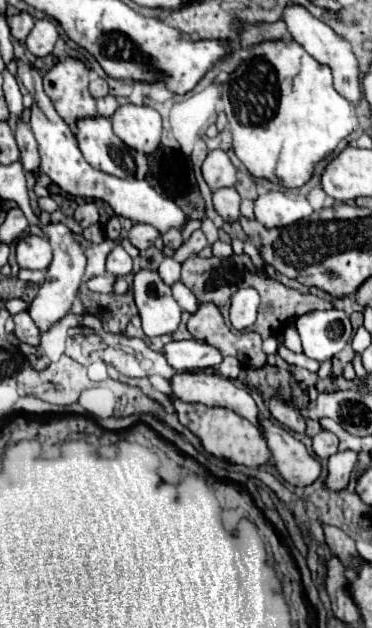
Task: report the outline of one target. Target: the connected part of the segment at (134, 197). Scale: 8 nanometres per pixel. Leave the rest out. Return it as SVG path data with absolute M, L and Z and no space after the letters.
M17 60L17 76L21 78L23 86L29 90L29 94L33 96L35 104L31 108L31 130L35 134L35 140L39 144L39 154L41 154L41 172L45 172L53 184L57 184L59 188L63 188L65 192L73 194L73 196L83 196L83 198L97 198L107 202L117 216L129 218L131 222L145 222L155 226L161 234L177 228L183 230L187 224L187 216L185 212L171 200L161 196L159 192L155 192L147 180L121 180L115 176L109 176L101 170L95 170L81 154L77 140L71 132L71 128L65 124L65 120L57 114L57 110L53 108L49 96L43 92L43 80L41 74L27 62Z

